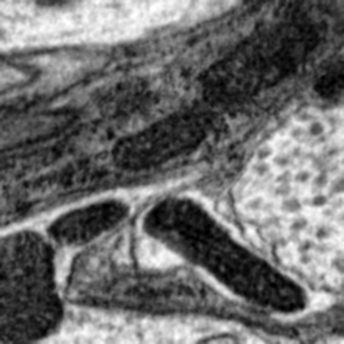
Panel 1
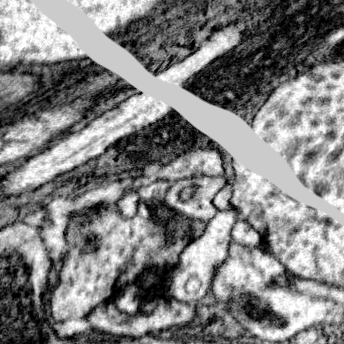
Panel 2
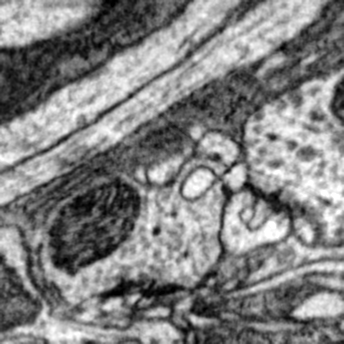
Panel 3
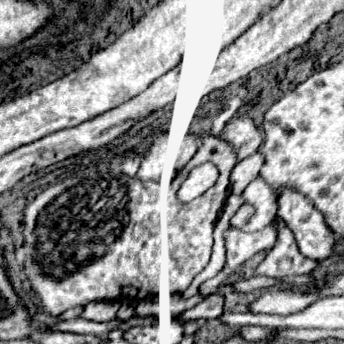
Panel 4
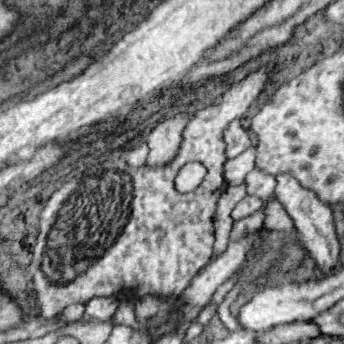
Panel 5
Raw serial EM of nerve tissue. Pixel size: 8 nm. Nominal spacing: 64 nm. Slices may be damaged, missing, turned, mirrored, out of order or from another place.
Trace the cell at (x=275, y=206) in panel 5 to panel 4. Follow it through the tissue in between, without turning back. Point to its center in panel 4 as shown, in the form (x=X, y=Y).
(x=286, y=260)

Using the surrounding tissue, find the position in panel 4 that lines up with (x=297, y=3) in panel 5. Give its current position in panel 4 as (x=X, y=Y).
(x=309, y=6)

